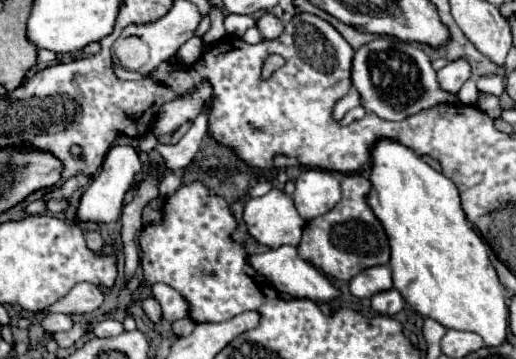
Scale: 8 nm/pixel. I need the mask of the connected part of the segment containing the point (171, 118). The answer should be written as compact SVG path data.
M201 85L201 89L193 95L165 103L157 113L155 125L151 129L153 135L161 137L161 135L167 135L167 133L173 133L183 123L193 121L201 113L203 103L209 101L209 97L211 97L209 85Z

